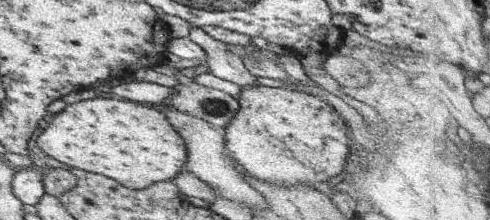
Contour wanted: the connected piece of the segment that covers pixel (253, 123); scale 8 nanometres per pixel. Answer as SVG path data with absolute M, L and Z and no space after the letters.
M242 87L238 112L224 128L226 153L251 176L276 187L326 181L344 170L350 152L345 125L329 103L285 87Z

